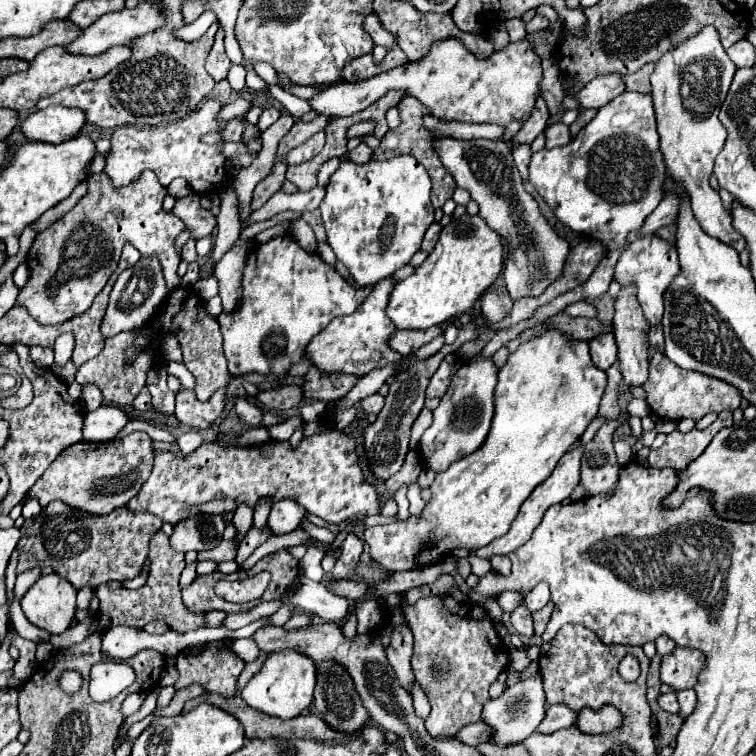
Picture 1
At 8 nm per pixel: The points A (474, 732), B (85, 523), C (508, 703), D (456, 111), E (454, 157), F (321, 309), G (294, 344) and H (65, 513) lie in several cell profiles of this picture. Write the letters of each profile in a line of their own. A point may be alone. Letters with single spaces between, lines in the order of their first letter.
A
B H
C
D
E
F G

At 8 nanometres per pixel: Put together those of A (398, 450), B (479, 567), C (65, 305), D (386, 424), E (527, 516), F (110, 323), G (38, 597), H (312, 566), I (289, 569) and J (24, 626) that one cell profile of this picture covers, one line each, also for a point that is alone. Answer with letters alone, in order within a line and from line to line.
A D
B
C
E
F
G
H
I
J

